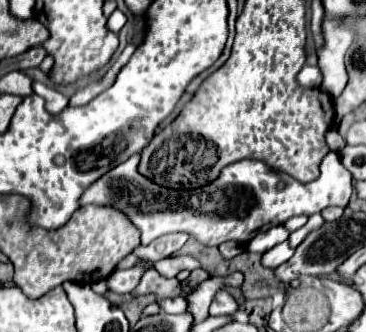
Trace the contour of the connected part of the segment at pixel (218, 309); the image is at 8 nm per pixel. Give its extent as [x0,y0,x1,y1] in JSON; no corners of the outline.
[210,290,238,316]

